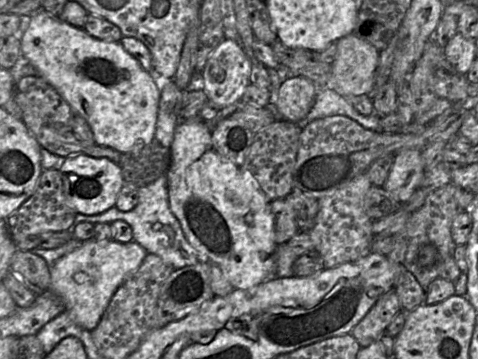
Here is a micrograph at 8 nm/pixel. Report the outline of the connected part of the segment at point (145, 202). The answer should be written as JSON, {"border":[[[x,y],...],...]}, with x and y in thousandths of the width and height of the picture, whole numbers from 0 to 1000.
{"border":[[[343,485],[322,507],[289,524],[289,563],[276,585],[257,591],[238,574],[201,599],[161,593],[155,621],[188,618],[201,624],[222,618],[232,624],[243,613],[264,618],[274,632],[278,671],[295,682],[308,705],[333,713],[341,730],[356,738],[364,752],[406,738],[421,721],[410,696],[387,663],[370,607],[356,585],[351,563],[351,501]]]}

